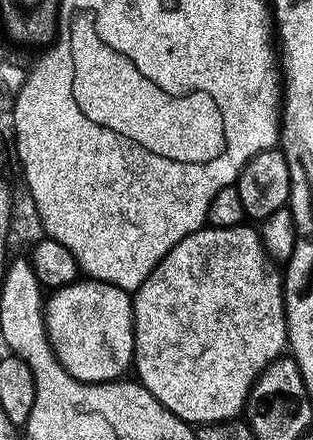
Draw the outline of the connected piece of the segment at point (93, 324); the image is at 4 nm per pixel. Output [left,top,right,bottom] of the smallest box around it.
[44,278,136,384]

